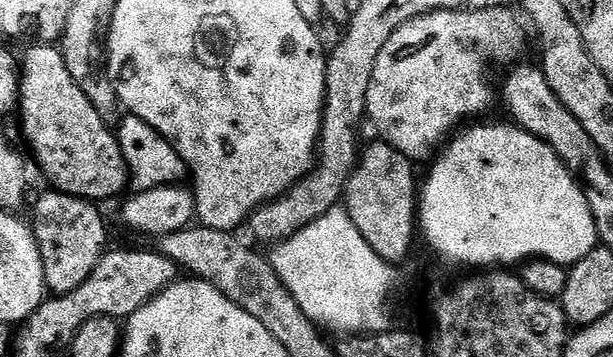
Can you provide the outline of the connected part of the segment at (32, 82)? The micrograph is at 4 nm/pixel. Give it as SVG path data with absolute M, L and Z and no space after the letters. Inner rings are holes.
M34 45L22 59L22 131L26 134L26 143L47 179L49 186L55 191L63 191L81 199L99 201L98 199L114 199L128 187L128 172L124 153L118 144L118 136L111 124L102 122L100 113L92 109L92 101L80 93L80 85L68 73L68 65L64 65L61 50L54 45Z

